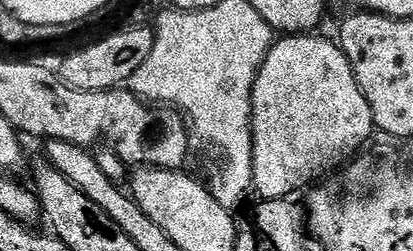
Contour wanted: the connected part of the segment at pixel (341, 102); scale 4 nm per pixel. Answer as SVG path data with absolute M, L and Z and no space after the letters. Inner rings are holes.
M288 34L273 43L252 87L252 187L260 200L283 200L299 188L315 185L319 176L347 165L372 132L372 111L366 98L362 98L354 70L335 39L323 40L320 34Z

